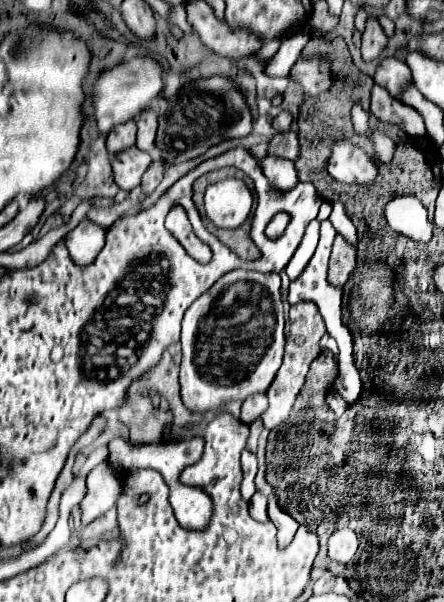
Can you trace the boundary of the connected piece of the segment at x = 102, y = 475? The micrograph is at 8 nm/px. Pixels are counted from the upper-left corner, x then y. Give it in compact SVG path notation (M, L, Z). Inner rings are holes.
M97 465L87 477L87 497L81 503L83 525L91 523L95 517L115 507L119 493L119 477L109 469L109 465Z

